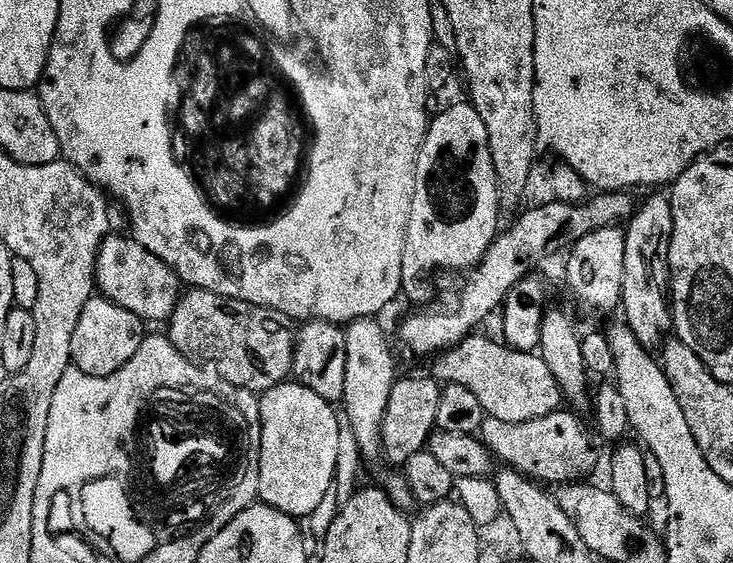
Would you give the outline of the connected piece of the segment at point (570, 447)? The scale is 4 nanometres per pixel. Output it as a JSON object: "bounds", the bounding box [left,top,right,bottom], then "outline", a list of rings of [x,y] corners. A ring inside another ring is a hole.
{"bounds":[480,408,598,486],"outline":[[[559,408],[548,415],[524,422],[505,422],[505,420],[485,417],[480,429],[480,438],[497,459],[504,459],[507,465],[535,481],[552,482],[554,486],[579,483],[591,477],[588,475],[593,472],[598,456],[594,452],[592,438],[583,424],[572,413],[564,411],[565,409]]]}

